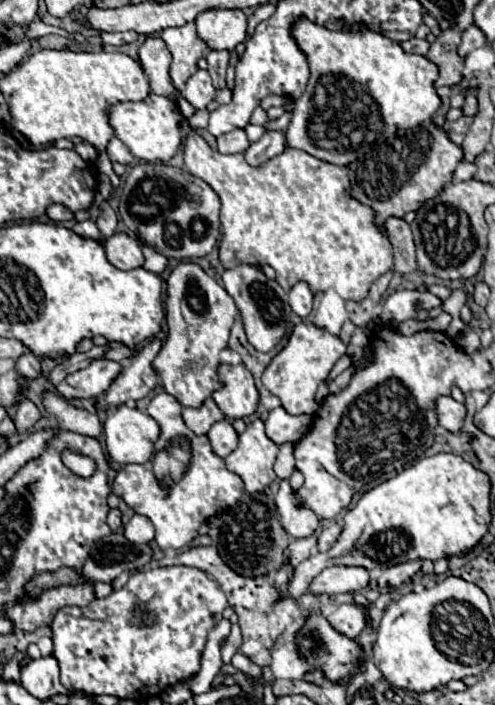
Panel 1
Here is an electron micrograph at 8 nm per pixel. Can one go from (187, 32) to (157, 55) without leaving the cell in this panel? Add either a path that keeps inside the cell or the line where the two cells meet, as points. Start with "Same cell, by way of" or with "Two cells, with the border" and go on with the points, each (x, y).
Two cells, with the border (159, 36), (160, 39), (162, 39), (162, 41), (166, 44), (167, 50), (171, 53), (171, 82), (173, 82), (174, 87), (180, 93)

